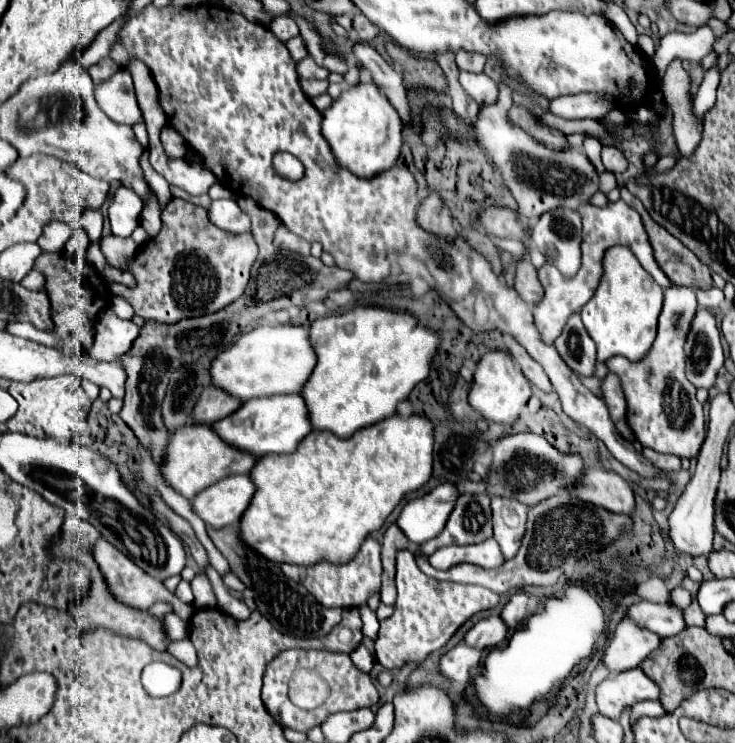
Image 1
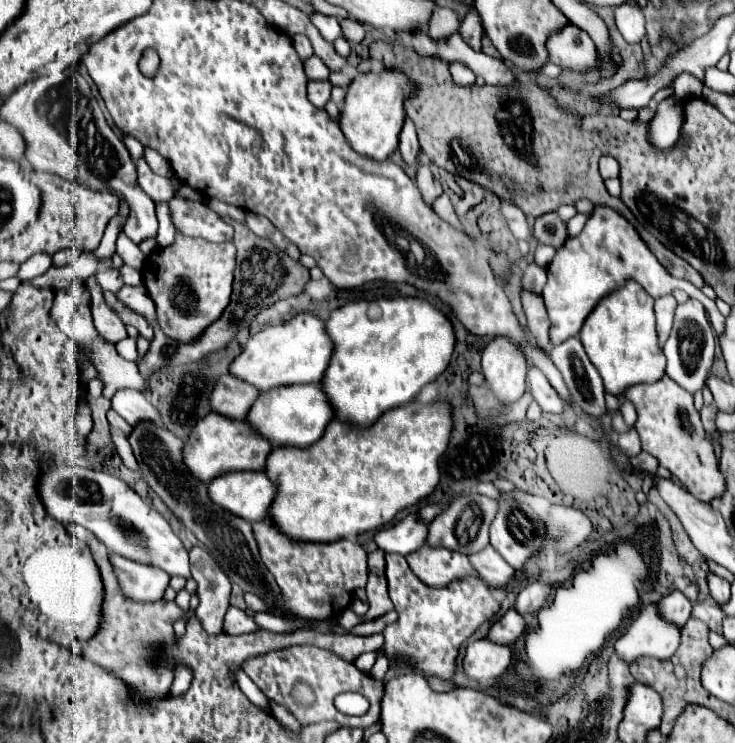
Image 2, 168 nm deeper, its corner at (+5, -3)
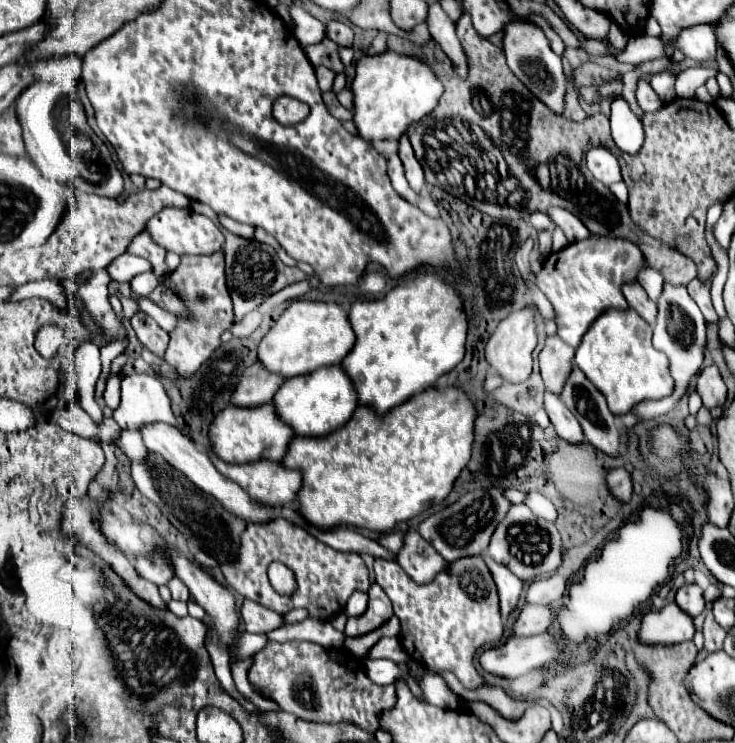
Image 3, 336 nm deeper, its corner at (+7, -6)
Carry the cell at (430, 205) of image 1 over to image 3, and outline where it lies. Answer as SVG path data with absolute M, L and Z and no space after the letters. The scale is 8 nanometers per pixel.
M406 134L400 138L400 158L402 158L404 170L406 170L406 180L410 182L410 186L412 186L416 192L422 192L424 186L426 186L424 172L422 172L422 166L418 164L418 160L416 160L416 156L414 156L412 144L410 144L410 140L408 140Z

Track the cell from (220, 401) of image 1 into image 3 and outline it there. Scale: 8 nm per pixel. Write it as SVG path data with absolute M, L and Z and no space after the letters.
M256 362L238 380L238 386L234 388L230 404L238 408L254 408L260 404L268 404L274 398L280 384L282 384L282 378L278 374L268 374Z

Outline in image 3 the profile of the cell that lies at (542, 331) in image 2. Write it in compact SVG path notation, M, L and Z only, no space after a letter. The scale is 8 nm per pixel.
M546 336L546 344L540 352L540 372L546 390L558 394L572 366L574 366L574 348L566 346L558 336Z

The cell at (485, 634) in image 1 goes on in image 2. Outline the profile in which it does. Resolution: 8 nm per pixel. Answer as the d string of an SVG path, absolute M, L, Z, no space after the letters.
M510 609L502 619L498 619L492 629L488 631L490 641L494 643L504 643L510 645L514 643L518 637L522 637L528 631L528 621L524 615L520 615L516 609Z

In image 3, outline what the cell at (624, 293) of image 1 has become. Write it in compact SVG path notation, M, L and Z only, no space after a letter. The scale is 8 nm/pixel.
M606 310L584 334L576 350L574 362L590 382L606 396L612 414L620 416L632 410L642 400L660 400L672 392L672 376L668 372L668 358L652 346L652 326L634 310Z

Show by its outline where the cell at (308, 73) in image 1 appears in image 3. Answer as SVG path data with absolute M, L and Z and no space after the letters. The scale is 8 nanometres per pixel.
M318 66L316 68L316 78L318 78L318 84L320 84L320 90L326 92L326 90L332 90L332 80L334 80L334 72L324 68L324 66Z

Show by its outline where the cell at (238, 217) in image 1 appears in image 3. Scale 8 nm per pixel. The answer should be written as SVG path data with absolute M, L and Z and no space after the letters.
M166 208L160 210L154 218L146 222L146 230L152 234L152 238L164 246L170 252L176 252L178 256L182 254L212 254L222 250L224 246L224 234L220 228L206 216L196 214L190 208Z

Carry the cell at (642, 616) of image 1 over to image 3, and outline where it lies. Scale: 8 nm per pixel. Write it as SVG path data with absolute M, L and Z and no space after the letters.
M684 584L678 592L676 592L676 600L674 600L682 610L686 610L686 614L690 614L692 618L698 616L704 610L704 598L702 598L702 588L696 584Z

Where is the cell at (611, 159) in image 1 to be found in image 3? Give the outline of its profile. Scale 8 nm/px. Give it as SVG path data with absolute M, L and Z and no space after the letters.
M590 148L586 154L586 164L588 164L588 170L594 174L594 178L598 178L604 186L610 186L622 180L618 160L606 148Z

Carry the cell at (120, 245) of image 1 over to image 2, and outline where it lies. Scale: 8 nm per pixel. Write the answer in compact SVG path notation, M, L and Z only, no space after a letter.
M126 265L120 267L120 275L124 279L124 285L130 285L130 287L142 287L144 285L140 271L130 271L130 267L126 267Z

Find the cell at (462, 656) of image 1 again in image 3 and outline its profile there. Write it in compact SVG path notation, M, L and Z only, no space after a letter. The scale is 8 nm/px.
M548 634L528 638L508 638L504 644L480 654L480 666L500 678L516 678L538 666L544 666L560 652L560 646Z

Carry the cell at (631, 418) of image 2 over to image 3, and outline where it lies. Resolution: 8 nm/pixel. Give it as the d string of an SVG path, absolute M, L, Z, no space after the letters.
M664 284L664 292L660 296L660 306L658 306L658 320L654 324L654 346L658 346L658 350L662 350L670 360L670 374L674 378L674 390L670 396L662 400L638 404L632 410L632 414L636 414L640 420L654 420L658 416L668 414L680 402L680 398L688 392L690 380L702 370L704 350L706 350L706 322L704 322L700 308L690 298L686 286Z

